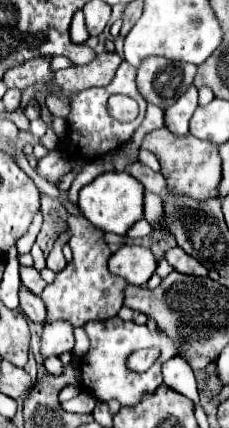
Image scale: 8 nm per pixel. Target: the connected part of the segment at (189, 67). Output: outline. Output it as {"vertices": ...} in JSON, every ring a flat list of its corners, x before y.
{"vertices":[[146,57,138,69,138,87,142,97,160,109,174,105,194,81,198,67,194,63,176,63,162,57]]}

